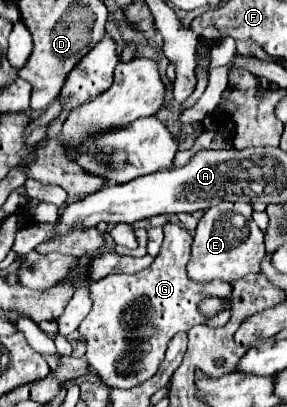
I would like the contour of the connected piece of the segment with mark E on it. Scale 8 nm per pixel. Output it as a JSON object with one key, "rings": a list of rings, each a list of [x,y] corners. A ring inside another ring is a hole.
{"rings":[[[219,203],[205,211],[199,219],[193,239],[193,257],[189,265],[189,277],[195,281],[221,279],[227,283],[245,277],[247,273],[257,273],[261,259],[265,255],[263,231],[253,221],[251,203]]]}

